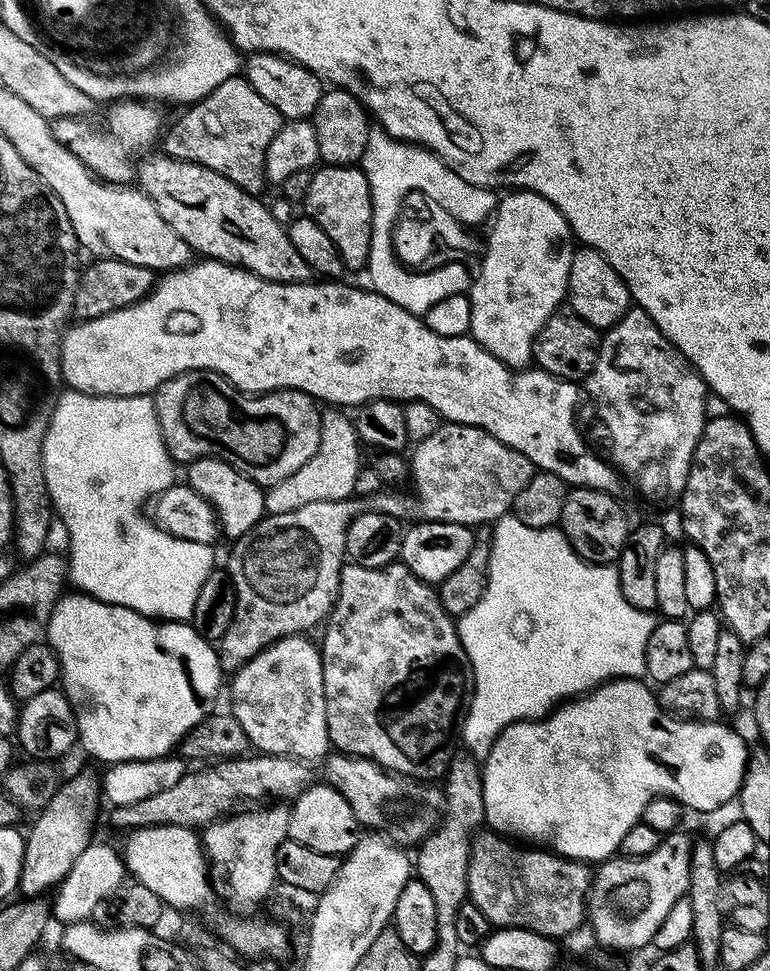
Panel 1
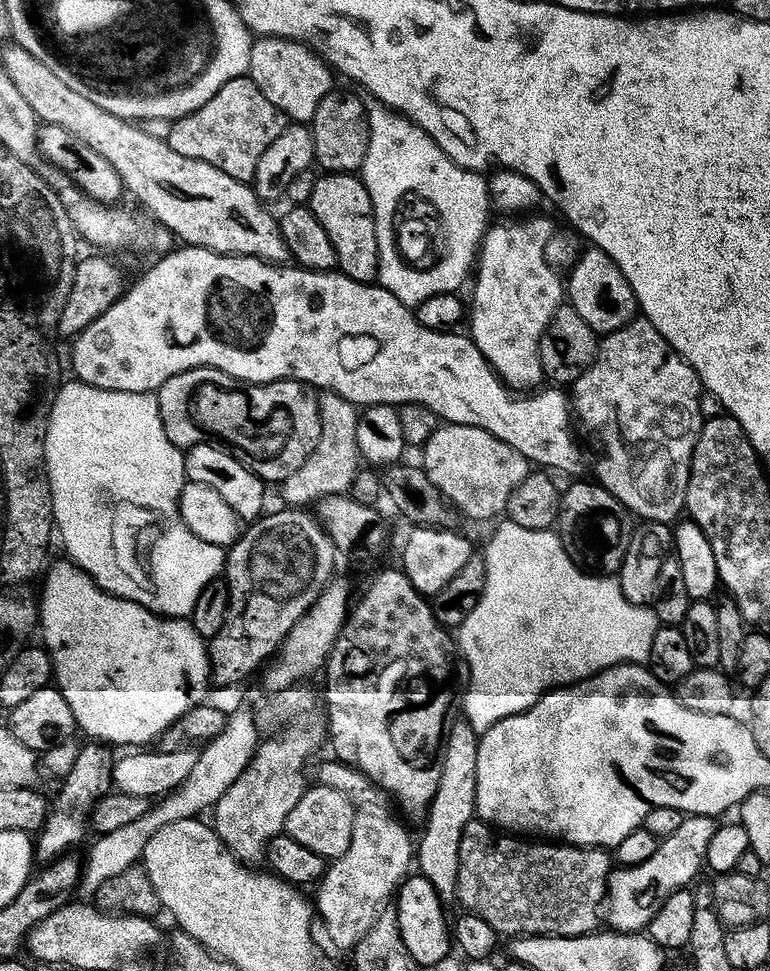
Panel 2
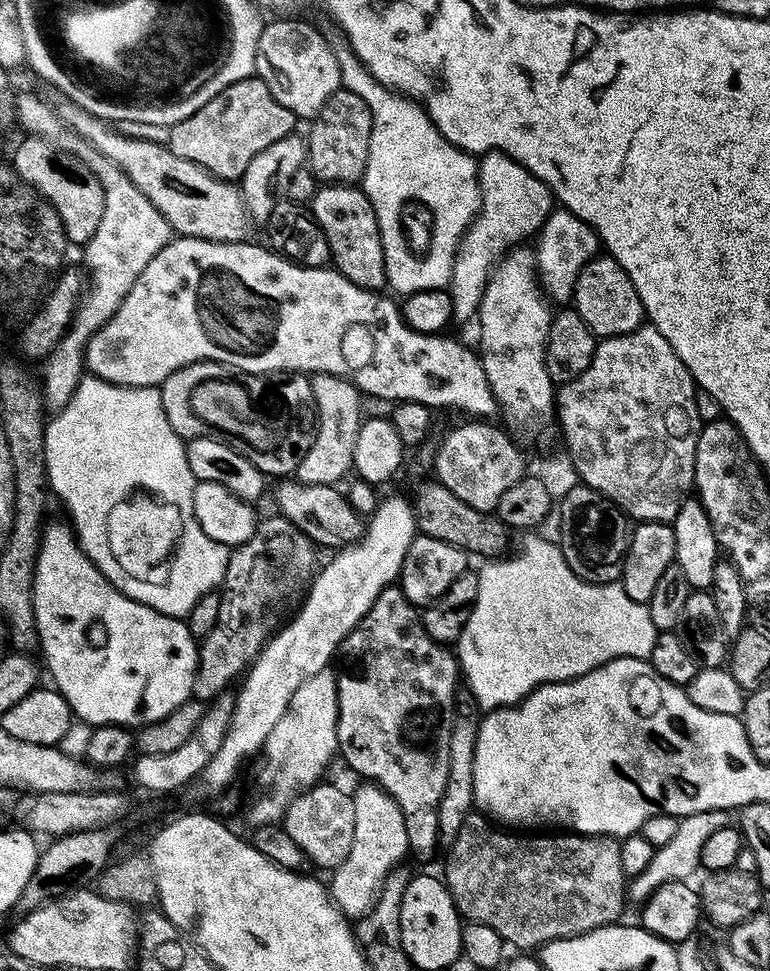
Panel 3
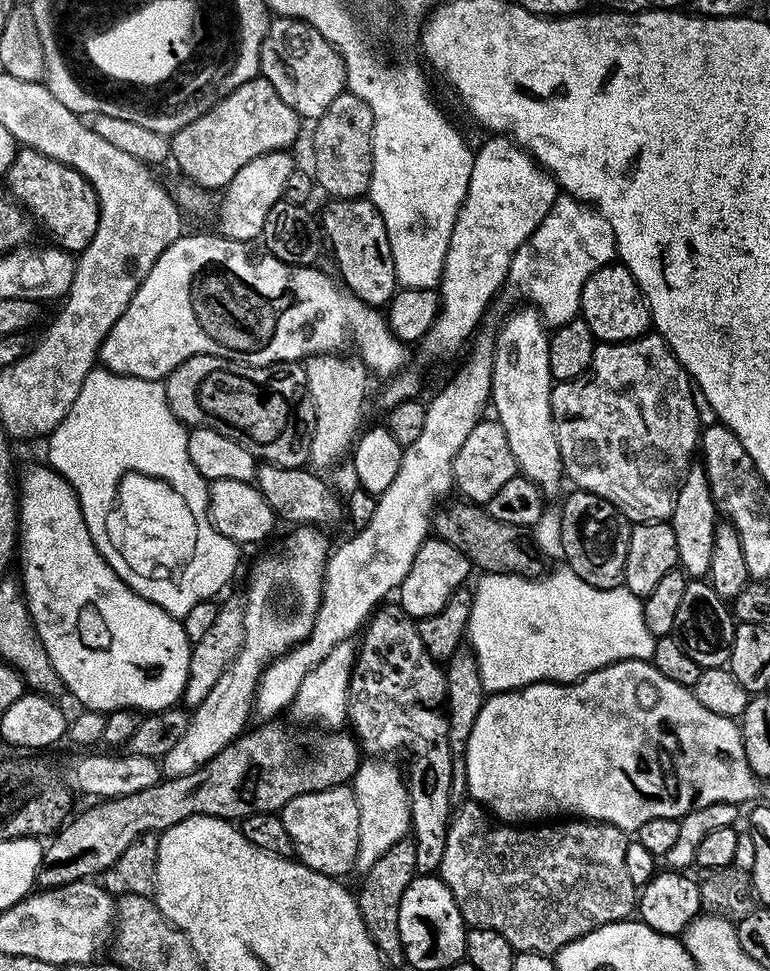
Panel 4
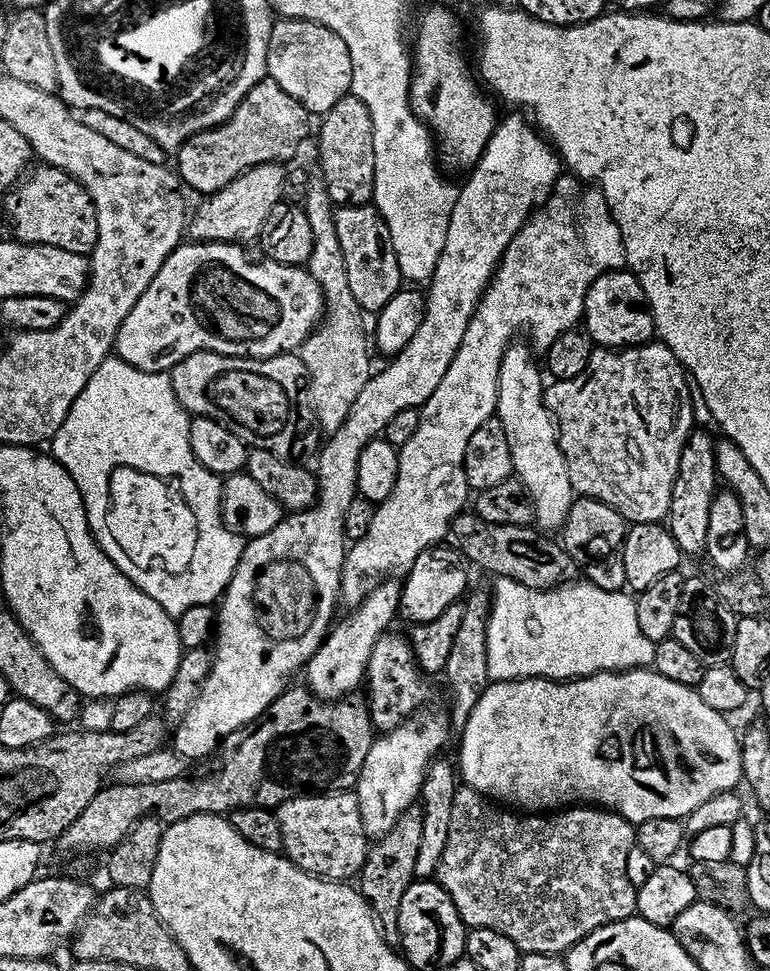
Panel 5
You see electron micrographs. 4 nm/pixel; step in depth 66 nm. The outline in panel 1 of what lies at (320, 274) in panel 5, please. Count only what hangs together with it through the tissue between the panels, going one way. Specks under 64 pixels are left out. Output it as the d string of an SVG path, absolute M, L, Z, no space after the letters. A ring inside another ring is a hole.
M328 410L320 417L320 441L318 450L314 450L314 458L302 466L290 478L282 478L282 482L271 485L264 494L264 510L269 516L290 514L290 510L298 510L298 506L306 506L306 502L326 502L327 500L346 500L354 493L354 482L358 478L362 467L360 448L362 441L356 433L356 425L351 415L347 416L344 410Z

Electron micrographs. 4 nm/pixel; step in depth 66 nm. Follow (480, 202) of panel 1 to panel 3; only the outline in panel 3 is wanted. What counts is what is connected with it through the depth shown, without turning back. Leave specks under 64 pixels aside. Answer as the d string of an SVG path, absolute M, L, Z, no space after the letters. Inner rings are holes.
M347 43L335 45L336 57L340 63L340 83L346 90L358 94L366 106L370 106L372 115L372 133L370 134L370 158L366 162L362 187L370 198L370 206L374 206L374 214L378 214L378 230L382 234L382 250L386 254L387 287L393 293L407 294L418 290L434 290L448 288L451 270L455 262L456 248L472 221L480 211L480 190L478 160L471 152L464 152L450 143L434 126L428 111L421 104L393 92L391 88L382 86L368 72ZM408 196L416 196L416 200L424 200L432 212L436 212L436 240L432 240L432 252L424 256L424 260L416 260L416 256L408 256L408 248L404 248L404 240L400 240L400 228L396 228L396 208L408 200Z

